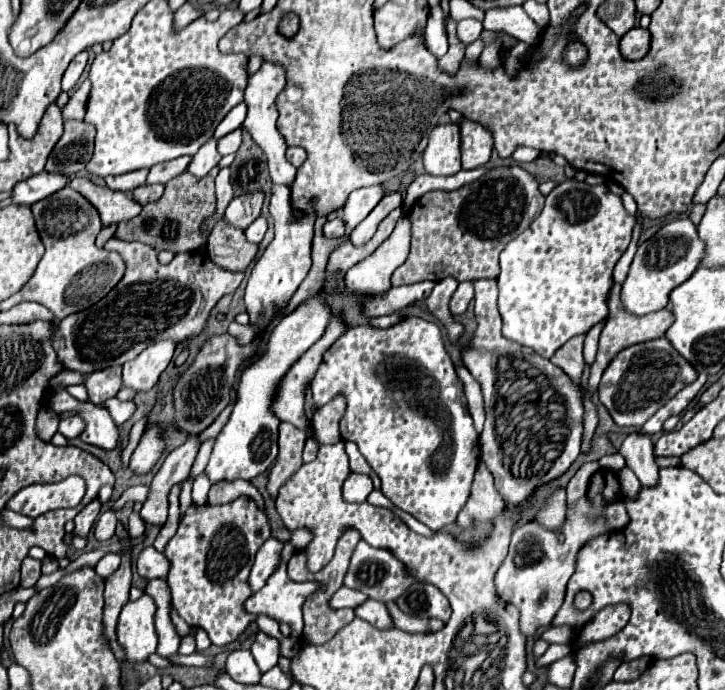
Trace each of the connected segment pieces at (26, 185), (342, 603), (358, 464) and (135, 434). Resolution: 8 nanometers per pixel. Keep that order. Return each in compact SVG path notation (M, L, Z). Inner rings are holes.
M40 172L36 176L30 176L28 180L22 180L14 186L14 204L24 204L32 206L38 200L44 200L46 196L62 190L68 184L68 176L60 172Z
M342 586L342 588L330 598L330 606L332 606L334 610L338 610L338 608L356 608L356 606L360 606L364 600L366 600L366 596L360 594L358 590L348 590L348 588Z
M346 442L346 454L348 454L348 458L350 458L350 470L352 470L352 472L358 472L358 474L366 474L366 476L370 476L372 482L374 482L374 488L380 488L380 480L378 480L378 476L374 474L374 470L370 468L370 464L364 460L364 456L358 452L356 444Z
M144 417L133 425L129 434L129 441L126 450L124 450L124 456L122 456L122 463L124 466L129 465L130 457L138 445L139 439L145 429L145 424L146 418Z

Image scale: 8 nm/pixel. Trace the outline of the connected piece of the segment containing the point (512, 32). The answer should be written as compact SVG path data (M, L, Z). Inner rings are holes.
M522 6L488 10L484 18L484 30L506 32L508 36L526 42L528 46L536 44L538 36L542 34L542 28L524 12Z

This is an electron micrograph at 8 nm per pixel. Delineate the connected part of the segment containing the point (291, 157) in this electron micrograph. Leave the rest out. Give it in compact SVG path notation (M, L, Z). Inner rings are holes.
M292 146L292 148L288 148L286 150L286 158L288 158L288 162L290 164L294 164L296 168L306 160L306 152L302 150L302 148L296 148L296 146Z

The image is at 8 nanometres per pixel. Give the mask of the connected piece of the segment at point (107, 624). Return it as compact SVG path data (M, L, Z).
M126 550L122 552L120 568L106 578L106 590L104 590L106 606L104 606L104 620L102 620L104 624L102 636L108 640L110 650L114 652L114 658L120 662L126 660L126 654L122 646L116 642L116 624L118 624L122 606L128 602L130 580L132 580L132 564L130 564L130 550Z

